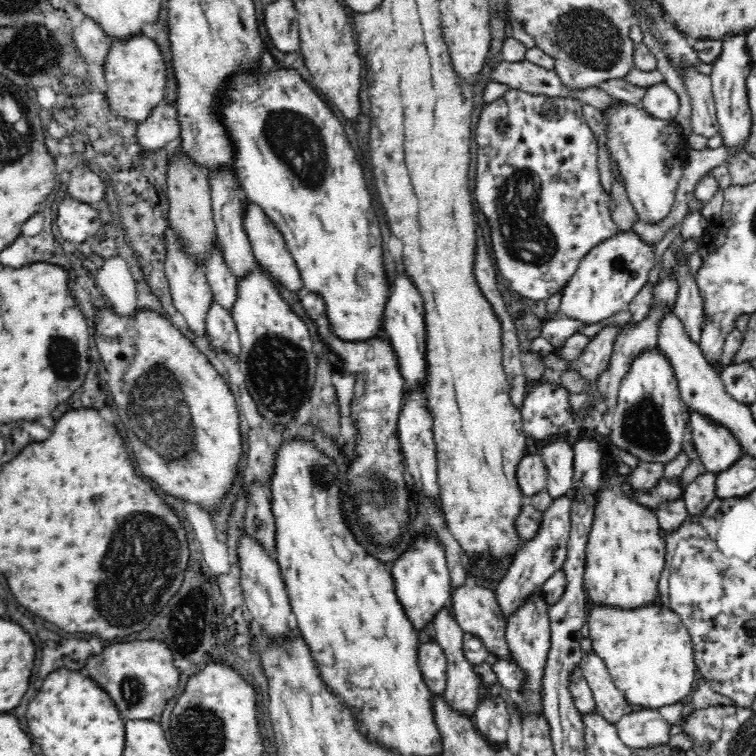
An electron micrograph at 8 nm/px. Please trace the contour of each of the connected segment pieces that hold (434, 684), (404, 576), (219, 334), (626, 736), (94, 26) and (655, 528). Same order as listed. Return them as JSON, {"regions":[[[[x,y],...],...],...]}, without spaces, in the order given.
{"regions":[[[[436,641],[422,643],[418,651],[419,667],[425,683],[433,696],[445,694],[447,683],[447,658]]],[[[418,535],[416,540],[412,540],[409,550],[405,551],[390,569],[396,596],[418,633],[434,621],[434,616],[451,598],[450,575],[444,545],[433,536]]],[[[212,300],[206,316],[206,336],[210,339],[212,348],[218,352],[240,354],[241,344],[237,328],[230,310],[216,304]]],[[[658,709],[625,714],[616,724],[620,740],[630,748],[648,748],[669,742],[671,725]]],[[[85,17],[82,26],[74,32],[76,46],[88,64],[105,68],[106,54],[110,50],[113,39],[106,37],[103,28],[92,19]]],[[[617,473],[610,476],[599,492],[600,498],[594,509],[593,524],[586,543],[586,566],[583,574],[583,585],[589,604],[635,609],[658,602],[657,586],[665,566],[665,538],[668,533],[660,527],[655,512],[635,500],[629,475]]]]}

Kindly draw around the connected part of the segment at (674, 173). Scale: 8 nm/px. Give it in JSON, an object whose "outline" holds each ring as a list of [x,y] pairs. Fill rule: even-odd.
{"outline":[[[622,101],[603,110],[611,172],[623,178],[630,203],[640,220],[655,228],[673,207],[675,192],[683,175],[687,142],[678,133],[675,119],[654,118],[641,105]]]}

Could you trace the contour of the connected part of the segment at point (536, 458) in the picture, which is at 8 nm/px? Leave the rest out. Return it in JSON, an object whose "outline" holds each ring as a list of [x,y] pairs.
{"outline":[[[525,454],[518,463],[516,474],[518,487],[525,497],[547,489],[548,471],[540,454]]]}

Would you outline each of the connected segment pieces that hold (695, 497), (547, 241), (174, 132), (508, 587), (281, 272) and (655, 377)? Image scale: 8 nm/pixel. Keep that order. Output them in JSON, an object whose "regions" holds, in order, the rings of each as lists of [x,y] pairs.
{"regions":[[[[707,471],[687,486],[683,500],[690,516],[700,516],[716,497],[716,474]]],[[[510,89],[502,98],[488,103],[479,117],[476,126],[476,184],[474,186],[474,198],[478,208],[486,216],[490,228],[492,228],[492,250],[496,256],[496,264],[501,275],[508,280],[514,291],[521,296],[531,298],[535,301],[544,301],[545,298],[560,292],[566,286],[570,277],[576,272],[579,262],[584,256],[599,245],[603,240],[614,236],[618,232],[617,224],[612,220],[611,209],[609,207],[609,194],[600,183],[600,173],[598,173],[598,142],[588,122],[582,113],[583,103],[578,99],[570,97],[548,97],[543,94],[528,94],[522,90]]],[[[162,100],[144,122],[137,123],[136,138],[144,152],[164,148],[164,145],[178,138],[181,128],[177,116],[175,102],[172,104]]],[[[569,495],[553,500],[552,505],[544,512],[540,530],[518,550],[518,554],[516,554],[507,573],[498,583],[494,593],[496,593],[498,605],[502,607],[502,615],[507,620],[518,607],[524,605],[524,602],[536,589],[540,590],[542,584],[556,571],[560,570],[562,564],[566,561],[571,530],[570,512]]],[[[252,203],[246,204],[243,216],[244,230],[248,233],[250,244],[253,248],[254,256],[261,265],[263,270],[267,270],[271,277],[280,283],[288,291],[298,293],[303,288],[303,280],[300,276],[300,271],[296,266],[296,261],[287,247],[283,234],[276,228],[273,221],[268,218],[268,215],[263,211],[260,205]]],[[[657,347],[636,356],[621,380],[616,408],[608,414],[609,438],[618,450],[626,450],[638,461],[672,462],[682,450],[684,430],[688,419],[687,407],[680,402],[676,380],[670,361]]]]}

